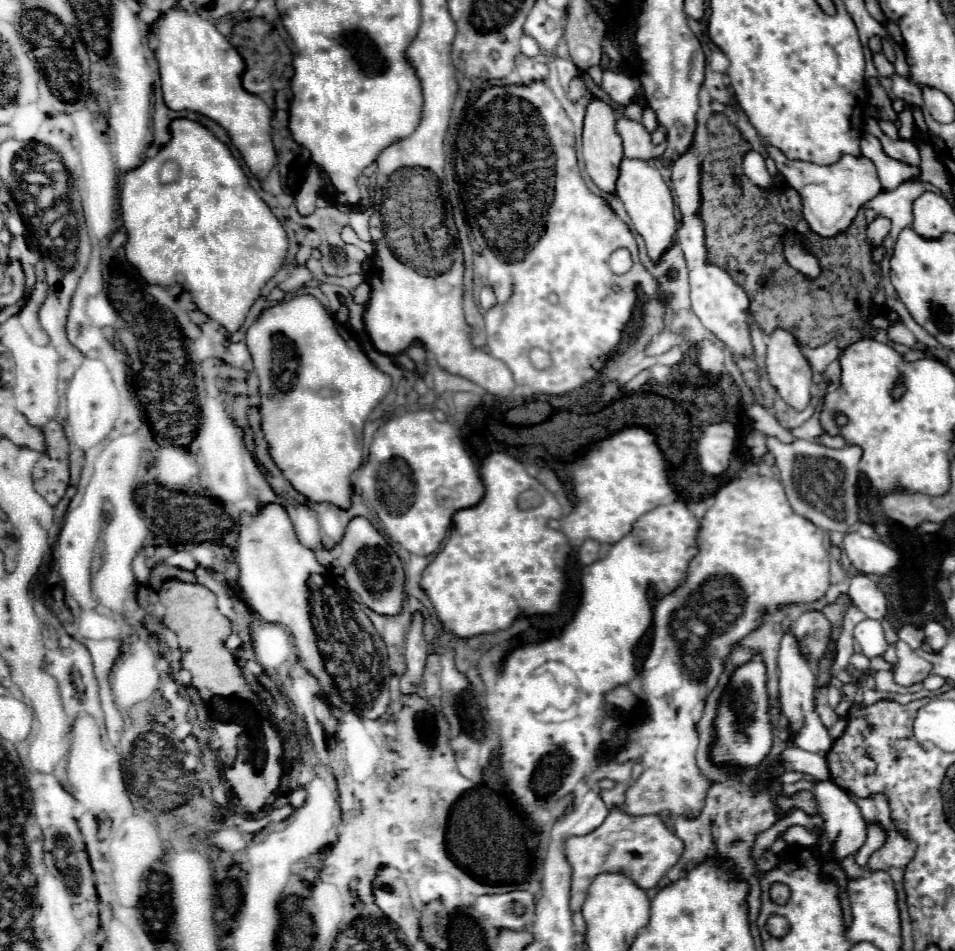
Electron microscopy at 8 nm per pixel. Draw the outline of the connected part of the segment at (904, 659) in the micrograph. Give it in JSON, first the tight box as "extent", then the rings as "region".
{"extent":[894,640,932,686],"region":[[[904,640],[896,642],[896,652],[898,664],[894,668],[894,678],[898,684],[912,686],[916,682],[922,682],[932,672],[932,664],[918,656],[918,652],[912,650]]]}

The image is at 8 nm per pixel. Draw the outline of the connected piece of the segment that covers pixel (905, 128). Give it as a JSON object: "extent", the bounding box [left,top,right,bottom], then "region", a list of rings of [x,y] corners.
{"extent":[900,108,914,140],"region":[[[904,108],[904,110],[902,110],[902,130],[900,130],[900,138],[910,140],[910,138],[912,138],[912,132],[914,132],[912,112],[910,112],[910,108]]]}

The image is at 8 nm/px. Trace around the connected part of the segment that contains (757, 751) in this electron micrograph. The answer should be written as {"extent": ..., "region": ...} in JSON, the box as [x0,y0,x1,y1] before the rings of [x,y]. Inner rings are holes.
{"extent":[712,656,772,766],"region":[[[754,656],[748,664],[732,674],[730,686],[720,702],[716,716],[718,740],[712,748],[712,760],[716,764],[738,764],[756,766],[770,752],[772,728],[768,716],[768,694],[766,694],[766,668],[760,656]],[[732,708],[732,712],[728,712]]]}

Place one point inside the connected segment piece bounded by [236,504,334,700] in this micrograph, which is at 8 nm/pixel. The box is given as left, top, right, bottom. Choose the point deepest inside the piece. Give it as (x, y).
(274, 567)

